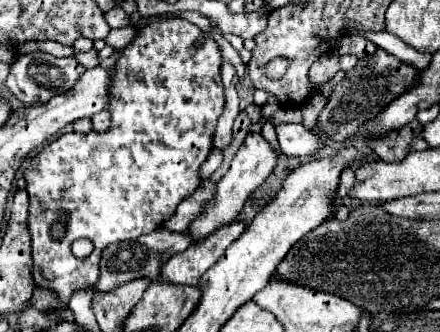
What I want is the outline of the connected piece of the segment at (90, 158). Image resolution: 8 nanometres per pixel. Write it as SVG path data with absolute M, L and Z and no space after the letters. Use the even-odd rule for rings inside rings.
M181 17L159 19L159 21L151 21L147 27L141 27L141 31L133 39L133 43L123 49L119 61L113 67L115 69L115 77L113 77L111 99L109 99L109 107L107 107L107 111L113 117L111 127L107 131L103 131L103 133L95 133L95 131L89 131L89 133L77 133L77 131L65 133L59 139L55 139L53 143L49 143L43 151L39 151L31 159L29 167L23 171L23 177L27 181L27 193L29 193L29 217L27 217L27 225L29 225L29 231L31 231L31 249L33 249L33 281L35 281L35 285L45 287L45 289L53 291L59 297L57 311L69 309L69 299L71 299L71 295L75 291L93 287L97 283L97 279L99 279L99 259L101 259L101 249L103 247L107 247L109 243L117 243L117 241L137 239L139 235L145 235L145 233L151 233L151 231L159 229L175 213L177 205L185 197L193 195L195 189L201 185L199 167L201 167L201 163L205 163L207 155L213 149L213 131L215 131L217 119L221 117L221 111L225 107L225 93L223 93L221 75L219 75L219 67L221 67L221 61L223 61L219 45L217 45L215 39L201 41L201 37L203 37L203 31L197 25L193 25L193 23L189 23L187 19L181 19ZM61 213L67 213L67 221L65 221L65 233L67 235L63 239L53 239L51 237L51 227L53 227L53 223L59 221ZM79 237L85 237L85 239L89 239L95 245L95 251L87 259L77 259L71 253L71 243L75 239L79 239Z

